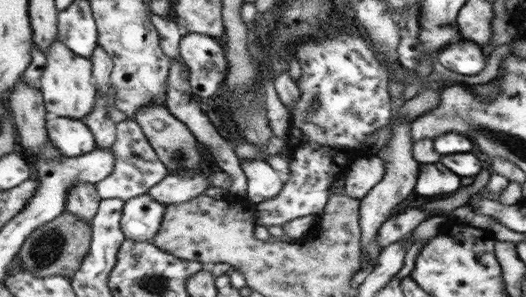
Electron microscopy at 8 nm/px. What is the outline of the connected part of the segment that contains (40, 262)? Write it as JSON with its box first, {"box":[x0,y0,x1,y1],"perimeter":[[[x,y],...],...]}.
{"box":[18,211,93,278],"perimeter":[[[66,211],[53,221],[37,227],[26,238],[18,253],[18,257],[22,259],[19,270],[33,273],[38,277],[64,276],[71,278],[80,269],[85,256],[89,254],[92,240],[93,228],[91,225]]]}

